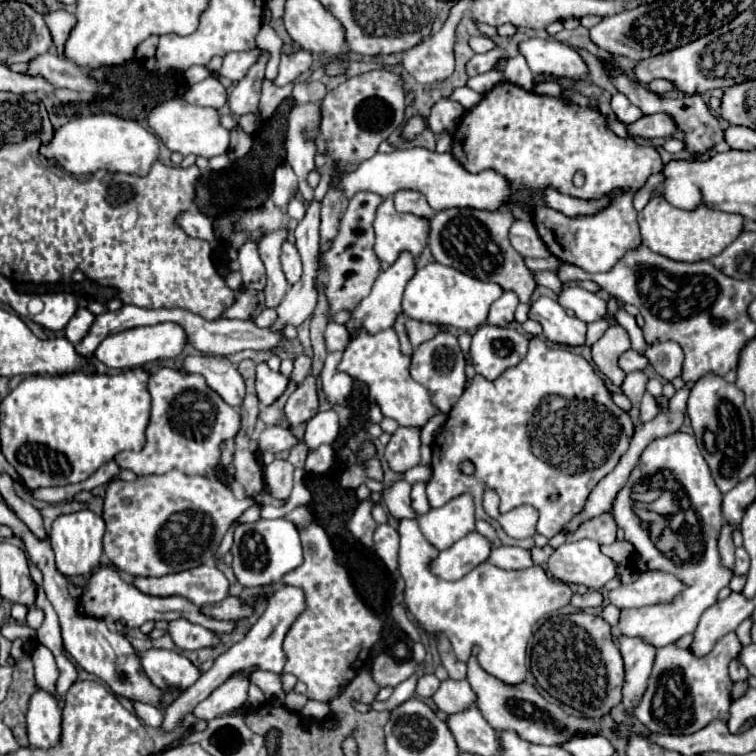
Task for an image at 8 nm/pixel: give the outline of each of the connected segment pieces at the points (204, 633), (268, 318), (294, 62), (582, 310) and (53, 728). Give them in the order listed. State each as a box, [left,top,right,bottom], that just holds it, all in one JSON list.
[[168,619,218,649],[254,309,278,327],[272,51,312,87],[558,283,606,323],[26,689,60,747]]

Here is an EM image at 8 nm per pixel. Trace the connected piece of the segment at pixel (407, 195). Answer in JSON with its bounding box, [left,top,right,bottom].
[394,191,436,219]

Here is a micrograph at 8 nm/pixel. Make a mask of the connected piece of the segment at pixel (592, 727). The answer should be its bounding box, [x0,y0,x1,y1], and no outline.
[468,655,600,745]

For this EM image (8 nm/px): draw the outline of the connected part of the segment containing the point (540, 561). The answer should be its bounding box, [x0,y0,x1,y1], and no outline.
[530,545,554,565]

